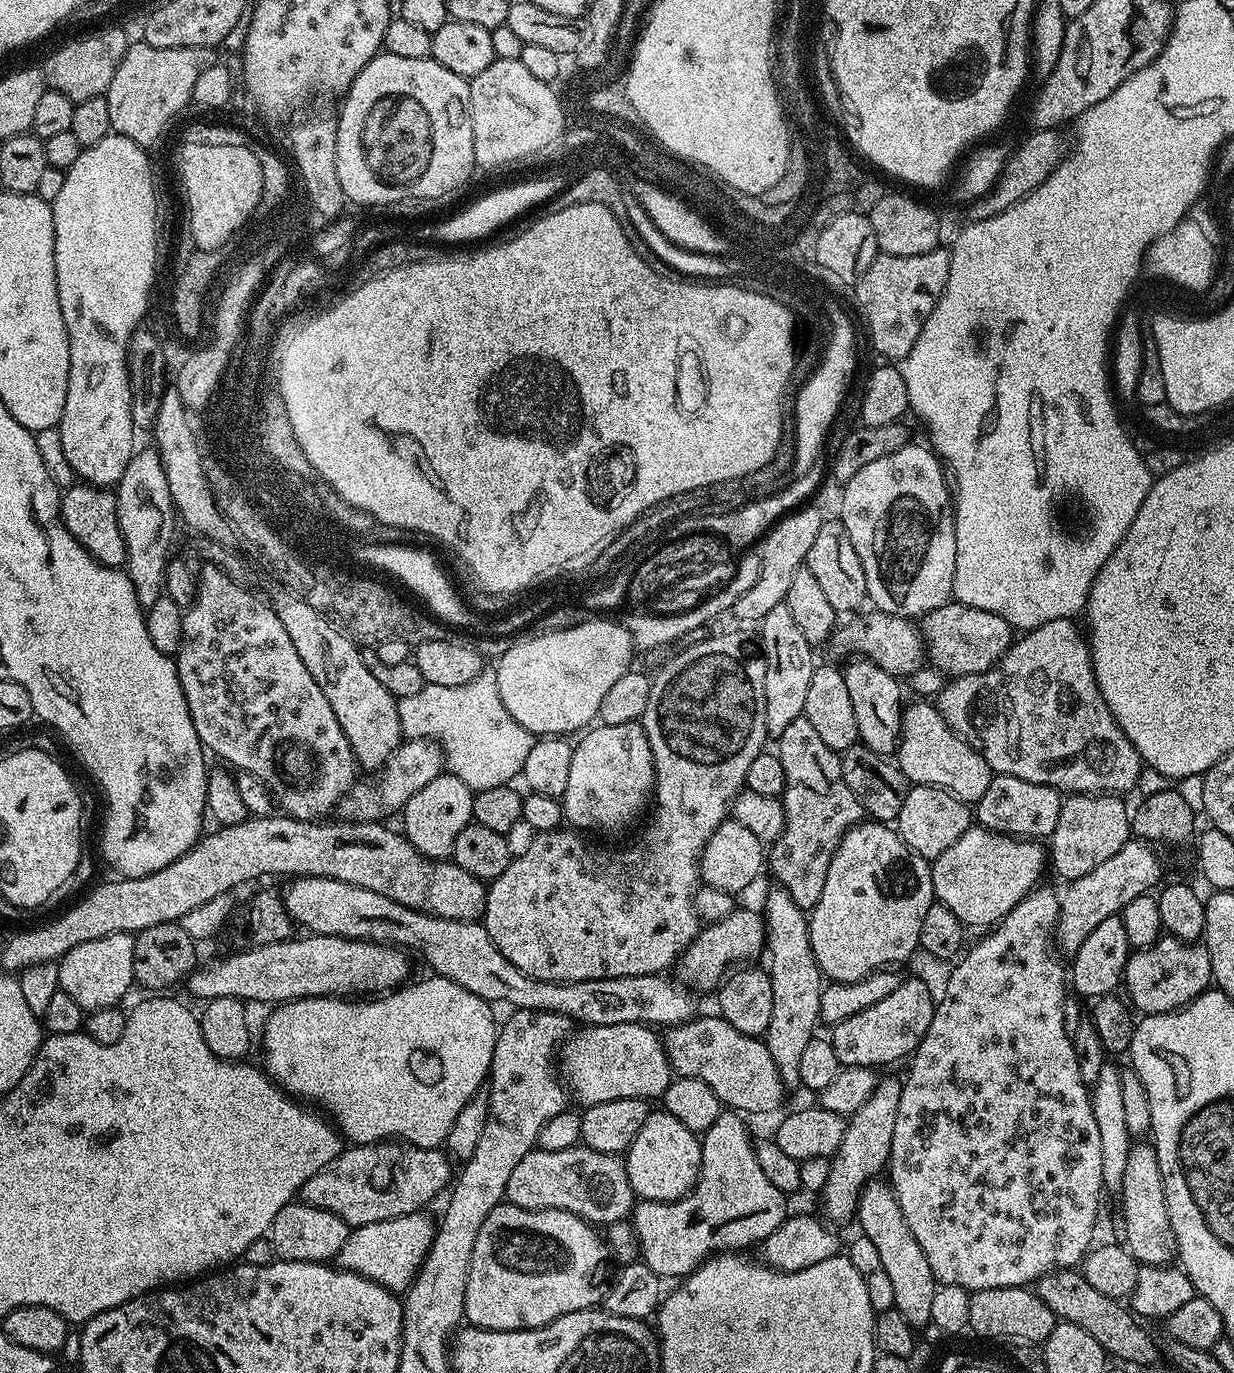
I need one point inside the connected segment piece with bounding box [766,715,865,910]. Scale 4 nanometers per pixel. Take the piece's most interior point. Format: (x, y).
(819, 808)

